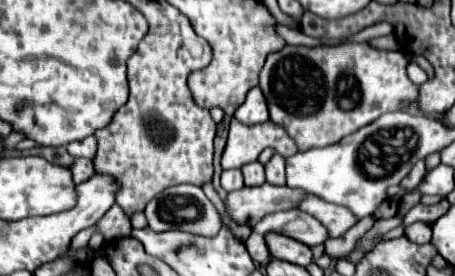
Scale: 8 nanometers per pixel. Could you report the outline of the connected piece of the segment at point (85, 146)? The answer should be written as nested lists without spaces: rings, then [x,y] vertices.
[[[91,135],[91,137],[83,139],[83,141],[77,141],[77,143],[67,145],[67,151],[69,151],[73,157],[93,159],[93,157],[95,157],[95,151],[97,151],[97,139]]]

